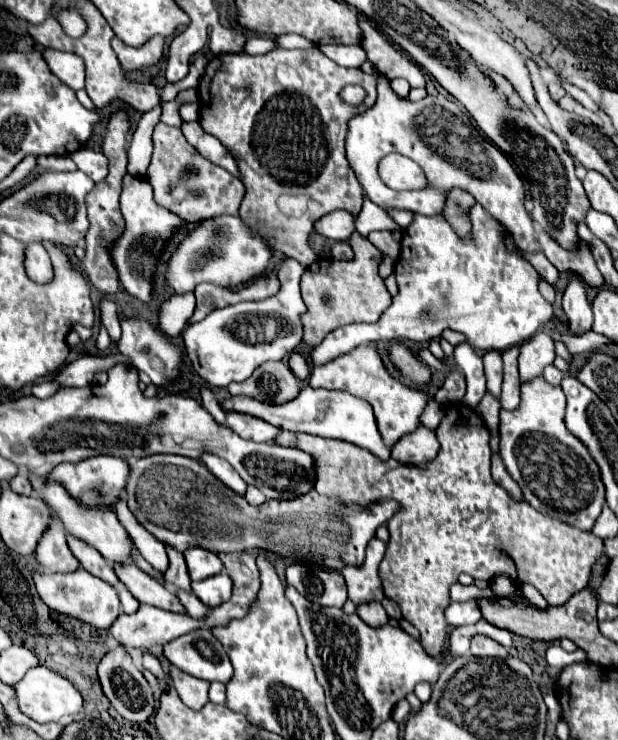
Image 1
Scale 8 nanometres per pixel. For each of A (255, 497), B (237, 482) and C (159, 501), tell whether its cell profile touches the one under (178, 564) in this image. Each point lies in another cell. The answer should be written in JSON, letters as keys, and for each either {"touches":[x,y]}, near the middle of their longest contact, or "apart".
{"A":"apart","B":"apart","C":{"touches":[174,547]}}

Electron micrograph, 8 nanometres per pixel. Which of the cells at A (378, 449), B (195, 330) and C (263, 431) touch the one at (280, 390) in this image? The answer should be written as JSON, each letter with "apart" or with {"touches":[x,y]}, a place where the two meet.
{"A":{"touches":[267,402]},"B":{"touches":[254,370]},"C":"apart"}

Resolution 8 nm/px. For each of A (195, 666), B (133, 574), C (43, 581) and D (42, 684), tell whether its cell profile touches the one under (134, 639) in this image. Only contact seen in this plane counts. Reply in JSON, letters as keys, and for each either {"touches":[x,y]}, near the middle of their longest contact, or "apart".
{"A":{"touches":[184,634]},"B":{"touches":[163,609]},"C":{"touches":[113,621]},"D":"apart"}

